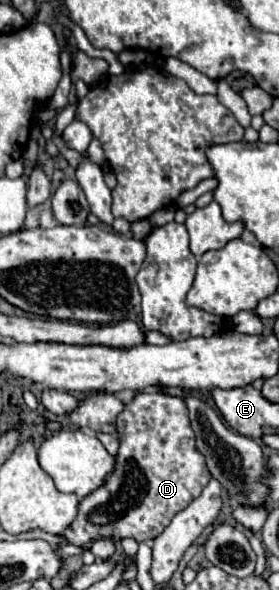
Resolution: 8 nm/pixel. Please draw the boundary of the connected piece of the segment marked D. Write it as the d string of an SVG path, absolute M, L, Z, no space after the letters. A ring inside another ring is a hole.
M139 391L137 397L125 405L123 413L117 417L119 453L117 465L103 487L87 495L79 503L79 513L75 521L61 533L71 545L83 545L95 537L133 537L135 541L155 539L171 519L183 511L193 499L197 499L203 487L211 481L203 455L195 447L195 433L189 425L189 411L181 397L173 397L161 391Z

